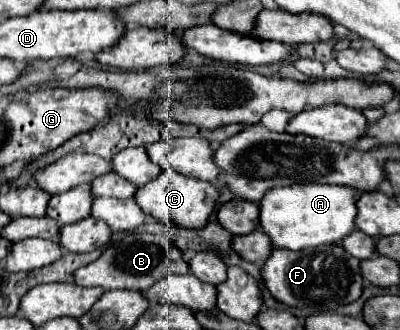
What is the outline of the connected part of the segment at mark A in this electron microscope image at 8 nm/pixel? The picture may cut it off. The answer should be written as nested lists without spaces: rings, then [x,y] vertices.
[[[295,184],[295,186],[285,186],[285,188],[275,188],[275,190],[269,190],[265,196],[263,196],[263,202],[261,202],[261,216],[259,216],[259,222],[261,222],[261,230],[271,238],[273,246],[275,248],[287,248],[287,250],[305,250],[305,248],[311,248],[311,246],[323,246],[323,244],[339,244],[343,242],[345,236],[349,236],[353,230],[355,230],[355,218],[357,218],[357,206],[355,202],[359,200],[361,192],[357,188],[351,188],[351,186],[335,186],[335,184]]]

